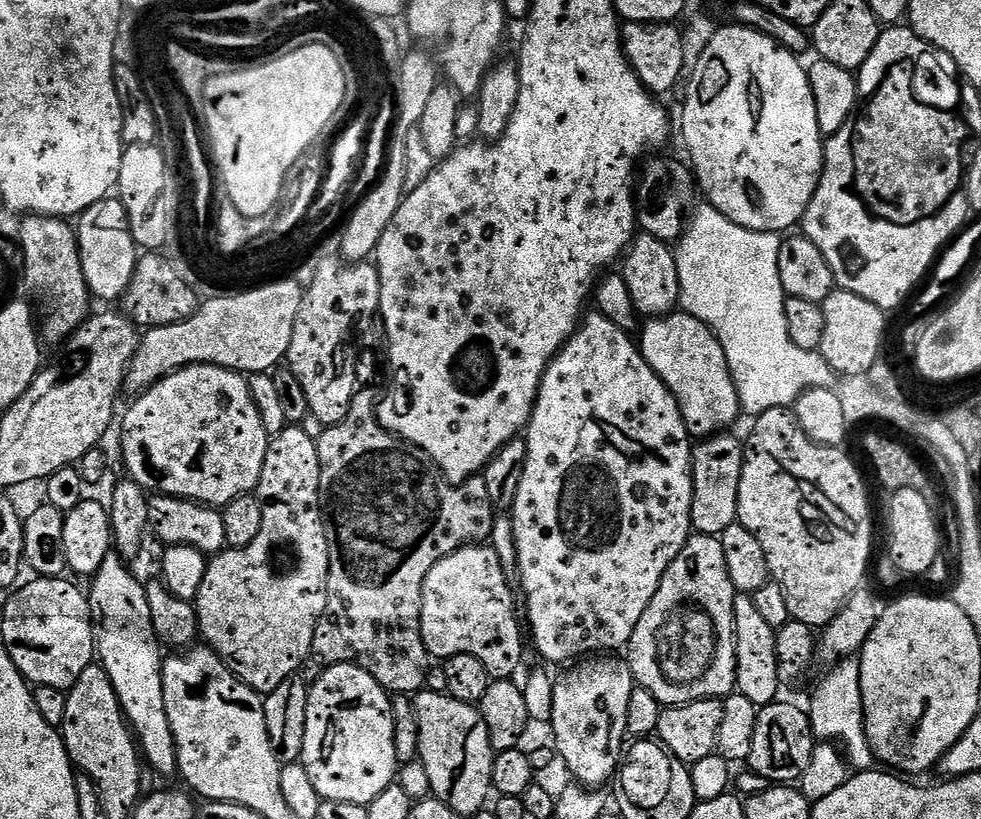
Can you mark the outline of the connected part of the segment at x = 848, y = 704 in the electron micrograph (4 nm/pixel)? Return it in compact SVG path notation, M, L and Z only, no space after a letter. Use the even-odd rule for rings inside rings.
M845 657L817 688L810 706L809 720L817 739L838 740L845 746L846 754L855 771L869 771L876 762L864 728L862 706L861 668L857 657Z

